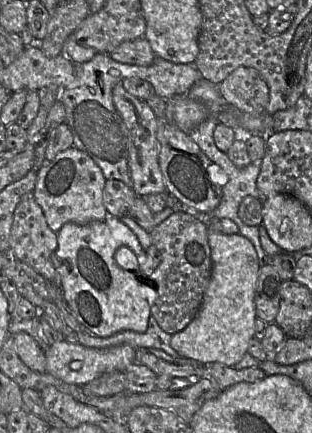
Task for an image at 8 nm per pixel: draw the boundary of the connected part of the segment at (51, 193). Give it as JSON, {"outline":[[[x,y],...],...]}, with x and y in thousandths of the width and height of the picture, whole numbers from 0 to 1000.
{"outline":[[[234,337],[186,353],[167,372],[144,374],[125,390],[106,450],[135,480],[154,522],[183,538],[218,513],[272,520],[295,510],[337,508],[337,420],[340,413],[301,370]]]}

